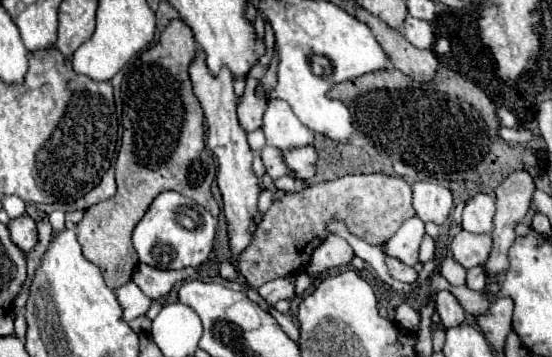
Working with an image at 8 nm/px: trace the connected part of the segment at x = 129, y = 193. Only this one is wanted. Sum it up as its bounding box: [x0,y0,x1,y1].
[77,19,219,289]

